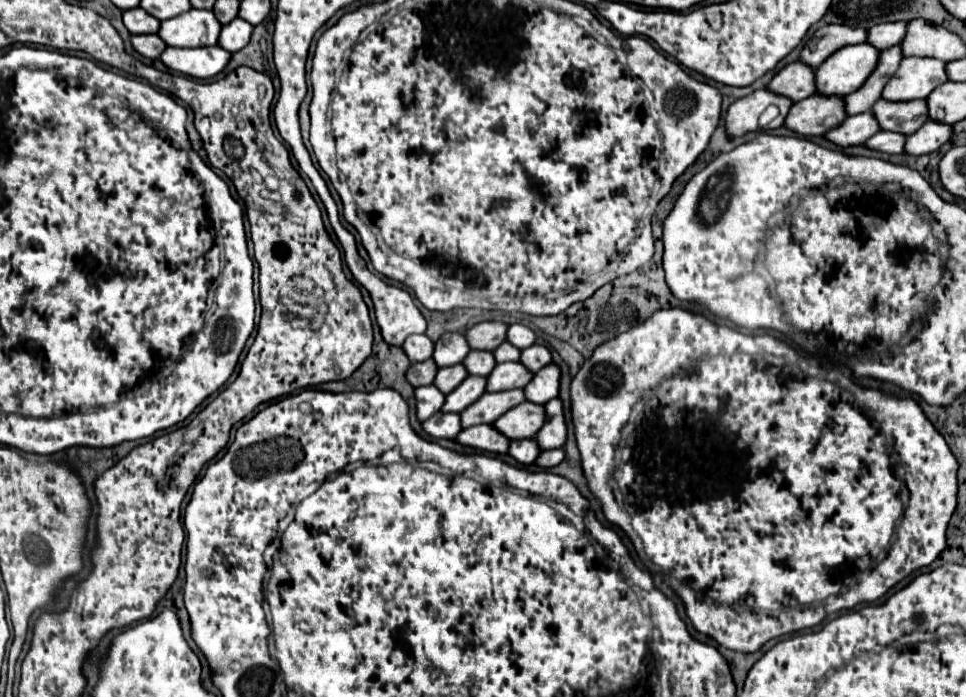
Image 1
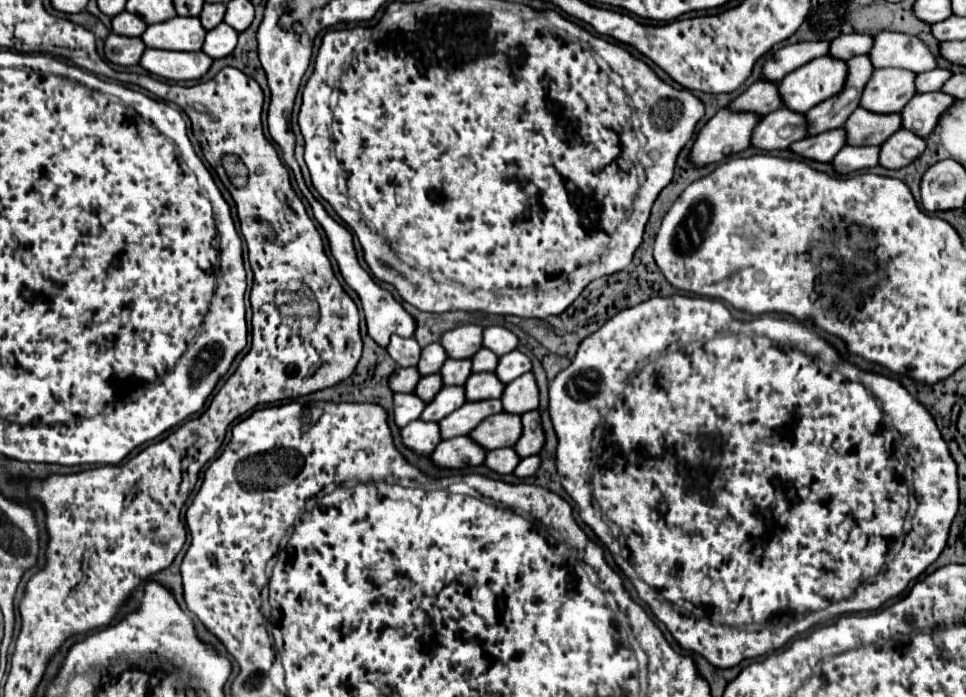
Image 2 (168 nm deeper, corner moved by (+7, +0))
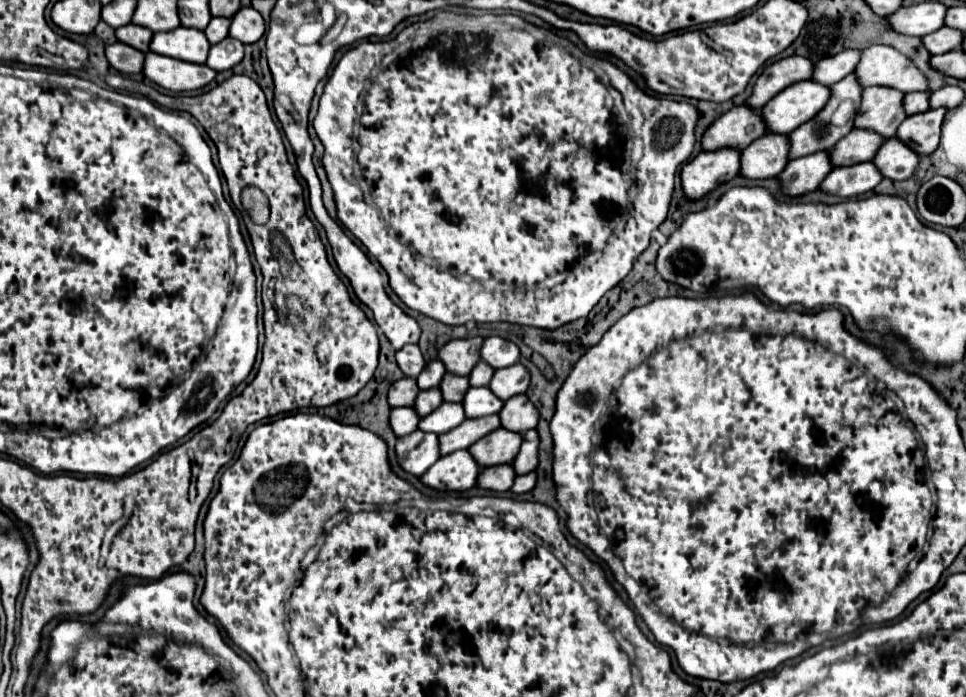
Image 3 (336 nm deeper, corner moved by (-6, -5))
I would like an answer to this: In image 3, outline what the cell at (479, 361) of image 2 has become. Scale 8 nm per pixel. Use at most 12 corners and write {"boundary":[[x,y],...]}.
{"boundary":[[479,362],[471,374],[471,386],[487,386],[493,368]]}

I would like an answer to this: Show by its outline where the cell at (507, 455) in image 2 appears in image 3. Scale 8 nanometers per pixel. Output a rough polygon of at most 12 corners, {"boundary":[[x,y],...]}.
{"boundary":[[509,464],[483,468],[481,490],[507,492],[515,472]]}

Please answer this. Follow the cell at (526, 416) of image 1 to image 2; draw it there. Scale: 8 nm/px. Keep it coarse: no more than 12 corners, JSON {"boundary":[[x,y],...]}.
{"boundary":[[490,415],[470,433],[488,451],[514,447],[520,415]]}

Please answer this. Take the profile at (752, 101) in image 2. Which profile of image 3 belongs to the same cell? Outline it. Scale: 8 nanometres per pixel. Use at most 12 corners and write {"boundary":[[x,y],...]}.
{"boundary":[[735,106],[705,130],[703,150],[743,150],[767,128],[761,114]]}

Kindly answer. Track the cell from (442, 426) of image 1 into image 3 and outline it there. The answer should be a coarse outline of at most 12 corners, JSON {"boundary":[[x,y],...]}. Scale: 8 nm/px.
{"boundary":[[437,434],[397,438],[399,466],[421,476],[439,460]]}

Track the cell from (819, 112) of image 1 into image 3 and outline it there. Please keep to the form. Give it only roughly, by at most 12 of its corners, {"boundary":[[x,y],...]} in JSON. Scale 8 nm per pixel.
{"boundary":[[765,134],[741,152],[739,176],[765,180],[783,172],[787,136]]}

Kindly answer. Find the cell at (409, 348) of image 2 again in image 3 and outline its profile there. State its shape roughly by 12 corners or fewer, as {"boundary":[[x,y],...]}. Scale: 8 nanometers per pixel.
{"boundary":[[417,344],[397,350],[397,364],[405,376],[417,378],[425,368]]}

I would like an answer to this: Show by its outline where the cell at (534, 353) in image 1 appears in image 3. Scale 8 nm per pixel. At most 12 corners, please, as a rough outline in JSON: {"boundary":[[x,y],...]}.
{"boundary":[[523,364],[495,370],[489,386],[499,400],[525,394],[529,372]]}

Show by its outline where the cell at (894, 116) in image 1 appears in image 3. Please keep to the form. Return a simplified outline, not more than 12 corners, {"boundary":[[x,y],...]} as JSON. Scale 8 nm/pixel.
{"boundary":[[851,130],[829,152],[833,168],[869,162],[883,138]]}

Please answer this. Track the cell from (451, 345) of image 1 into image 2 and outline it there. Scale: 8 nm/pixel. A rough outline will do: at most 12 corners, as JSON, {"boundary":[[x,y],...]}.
{"boundary":[[440,343],[422,349],[420,375],[438,373],[448,359]]}

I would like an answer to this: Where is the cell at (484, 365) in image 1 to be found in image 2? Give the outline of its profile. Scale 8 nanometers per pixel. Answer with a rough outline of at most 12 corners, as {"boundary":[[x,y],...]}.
{"boundary":[[448,359],[440,369],[444,385],[464,385],[470,359]]}

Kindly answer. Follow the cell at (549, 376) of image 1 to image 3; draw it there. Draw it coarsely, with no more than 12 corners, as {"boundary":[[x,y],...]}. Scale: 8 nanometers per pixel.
{"boundary":[[525,394],[503,404],[501,426],[523,434],[537,426],[539,412]]}

